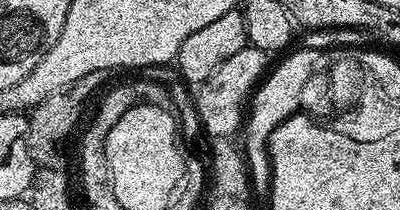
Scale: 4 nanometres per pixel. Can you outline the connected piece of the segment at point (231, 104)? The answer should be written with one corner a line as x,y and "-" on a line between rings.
248,44
231,59
226,59
220,67
215,67
206,81
200,82
197,89
197,117
210,138
225,136
232,138
237,128
242,128
247,116
247,106
259,82
270,68
270,54

